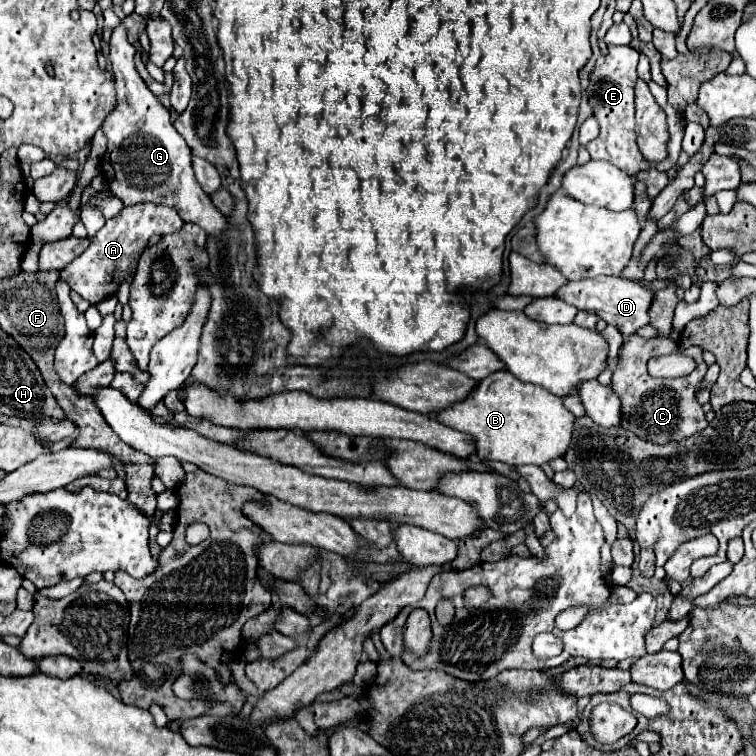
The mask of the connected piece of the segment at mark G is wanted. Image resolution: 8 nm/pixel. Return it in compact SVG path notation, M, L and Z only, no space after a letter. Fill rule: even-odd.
M118 25L110 39L110 63L116 77L118 107L106 117L102 129L108 137L108 151L102 157L100 167L106 175L110 189L124 205L136 203L162 203L174 207L184 221L200 225L210 235L220 235L226 229L222 213L204 195L192 171L192 151L174 129L170 111L162 101L146 87L134 67L136 49L126 39L124 25Z

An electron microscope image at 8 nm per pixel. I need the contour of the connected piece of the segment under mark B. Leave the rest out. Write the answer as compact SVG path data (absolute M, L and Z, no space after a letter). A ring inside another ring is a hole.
M498 371L486 379L482 379L476 387L476 391L470 393L470 397L462 403L456 403L454 407L444 409L442 413L434 415L440 423L462 431L462 433L470 433L472 437L476 437L476 445L478 445L478 457L486 459L486 461L502 461L508 465L544 465L552 459L564 457L566 451L570 449L572 443L572 433L574 433L574 423L576 417L564 407L560 397L554 397L552 393L548 393L546 389L538 387L538 385L530 385L530 383L522 383L518 381L510 371Z

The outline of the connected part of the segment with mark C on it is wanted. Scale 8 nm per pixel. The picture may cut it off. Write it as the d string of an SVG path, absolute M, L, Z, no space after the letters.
M628 335L620 347L618 363L612 375L612 389L618 393L622 401L622 427L634 431L642 439L650 439L654 443L668 443L668 441L682 441L698 431L702 431L708 421L704 417L702 405L694 397L696 385L706 375L708 365L702 359L700 347L682 349L684 355L696 361L696 369L680 379L654 379L646 371L646 363L658 355L676 353L678 345L672 339L644 339L640 335Z

